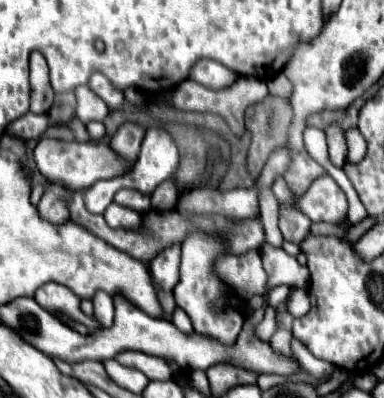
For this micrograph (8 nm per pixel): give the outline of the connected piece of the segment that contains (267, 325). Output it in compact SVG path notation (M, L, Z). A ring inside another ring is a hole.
M268 306L268 308L266 308L266 314L264 314L264 320L254 328L254 334L256 334L260 340L268 342L274 332L276 332L276 312L274 312L274 308Z

